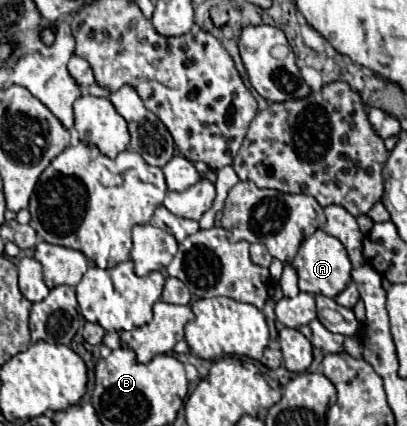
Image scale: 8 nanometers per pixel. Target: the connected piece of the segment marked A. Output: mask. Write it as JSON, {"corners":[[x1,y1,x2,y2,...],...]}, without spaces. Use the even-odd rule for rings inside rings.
{"corners":[[318,229,312,237,304,239,304,243,300,245,300,251,296,253,296,257,292,259,290,265,298,273,300,291,308,291,308,293,314,293,314,295,326,295,326,297,336,297,350,283,352,265,350,265,350,259,348,259,348,253,346,253,344,245,336,237,324,233,322,229]]}

